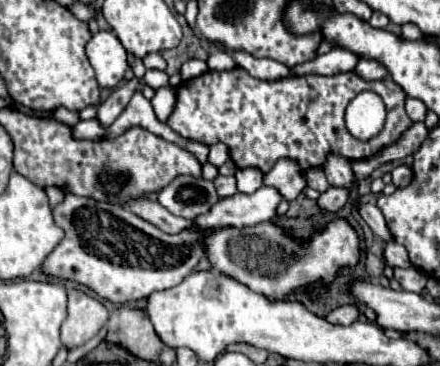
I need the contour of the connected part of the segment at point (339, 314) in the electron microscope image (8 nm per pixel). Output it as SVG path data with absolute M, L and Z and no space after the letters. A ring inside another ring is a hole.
M345 304L345 306L335 308L333 312L329 312L327 320L329 320L331 324L349 326L349 324L353 324L359 316L361 316L361 312L359 312L359 306L357 306L357 304Z

